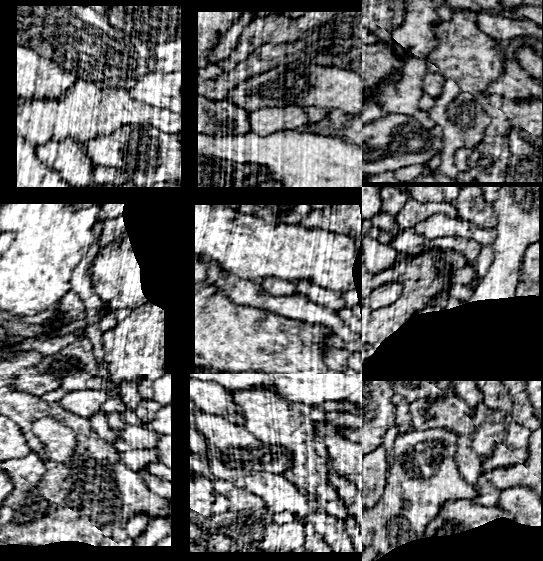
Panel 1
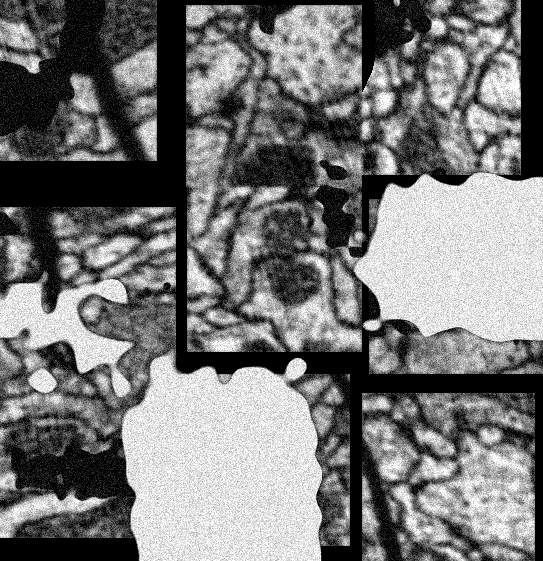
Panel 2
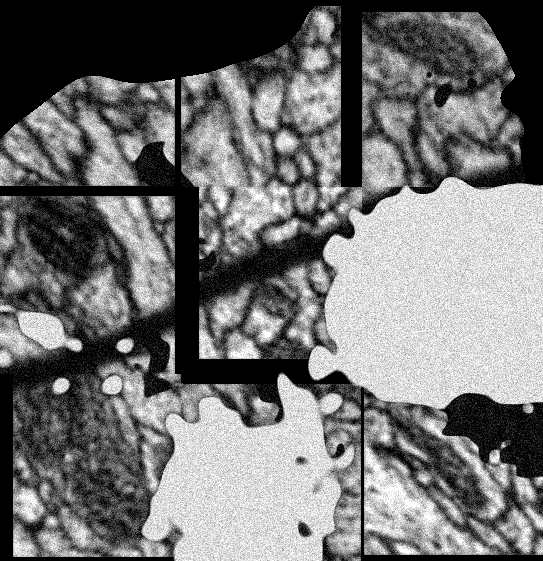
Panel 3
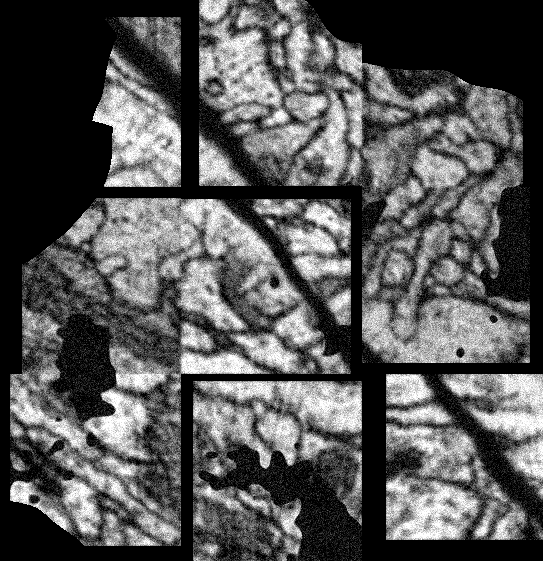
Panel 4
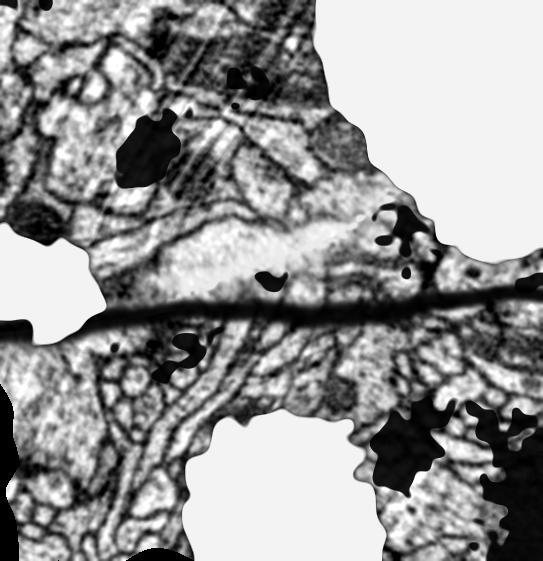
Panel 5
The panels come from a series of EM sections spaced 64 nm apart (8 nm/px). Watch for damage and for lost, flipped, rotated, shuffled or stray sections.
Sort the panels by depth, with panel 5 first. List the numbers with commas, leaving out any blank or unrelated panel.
5, 4, 3, 2, 1

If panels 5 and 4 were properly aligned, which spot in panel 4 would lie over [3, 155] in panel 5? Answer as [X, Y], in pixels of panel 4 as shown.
[522, 532]

